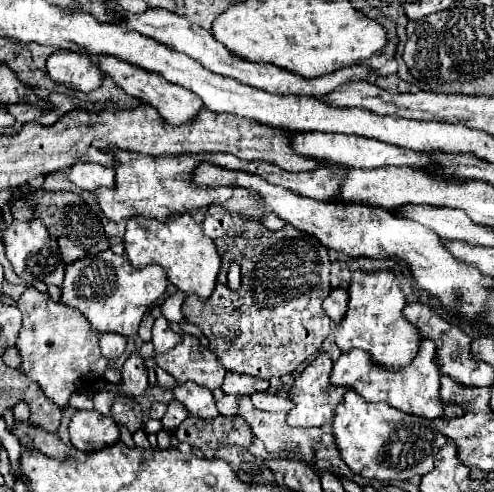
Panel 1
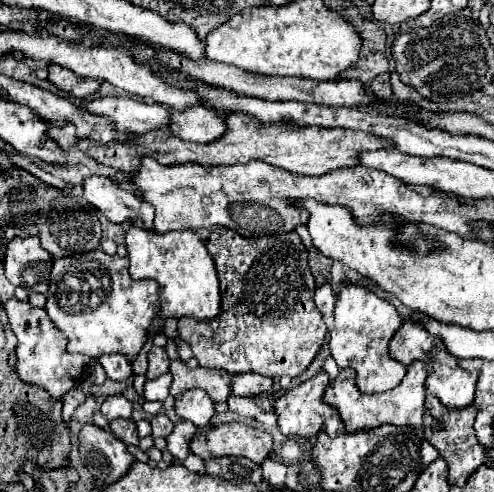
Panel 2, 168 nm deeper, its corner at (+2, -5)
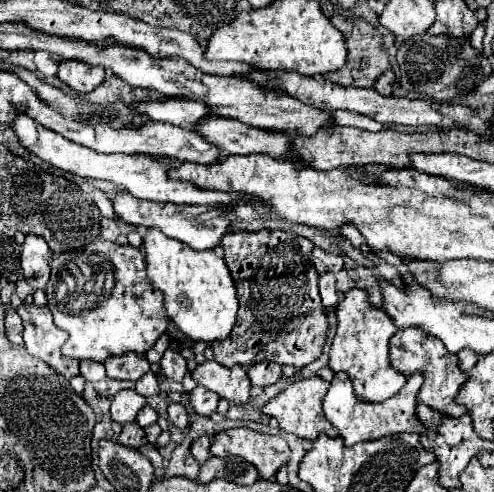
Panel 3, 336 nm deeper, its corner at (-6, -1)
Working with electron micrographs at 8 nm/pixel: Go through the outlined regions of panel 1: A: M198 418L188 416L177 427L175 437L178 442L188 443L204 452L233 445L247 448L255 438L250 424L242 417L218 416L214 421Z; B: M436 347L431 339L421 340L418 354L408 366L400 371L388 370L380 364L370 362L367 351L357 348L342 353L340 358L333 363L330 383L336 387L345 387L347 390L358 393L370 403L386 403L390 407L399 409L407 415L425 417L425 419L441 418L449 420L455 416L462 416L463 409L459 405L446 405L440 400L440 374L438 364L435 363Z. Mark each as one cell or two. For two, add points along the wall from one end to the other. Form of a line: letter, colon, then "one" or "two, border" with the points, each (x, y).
A: one
B: one

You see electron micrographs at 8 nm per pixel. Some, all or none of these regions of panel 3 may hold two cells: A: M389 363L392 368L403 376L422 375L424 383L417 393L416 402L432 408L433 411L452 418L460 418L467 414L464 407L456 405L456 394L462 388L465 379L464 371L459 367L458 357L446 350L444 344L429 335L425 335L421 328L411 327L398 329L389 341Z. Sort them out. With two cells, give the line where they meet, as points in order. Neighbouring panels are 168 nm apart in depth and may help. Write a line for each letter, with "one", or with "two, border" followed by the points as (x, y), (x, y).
A: one

